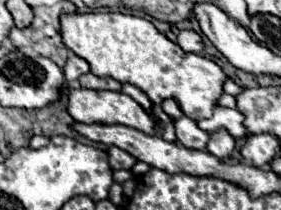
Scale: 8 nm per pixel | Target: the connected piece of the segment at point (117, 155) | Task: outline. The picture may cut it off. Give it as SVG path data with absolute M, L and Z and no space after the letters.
M115 146L109 148L109 164L113 170L131 170L135 166L135 162L137 162L137 158L127 154L125 150L115 148Z

